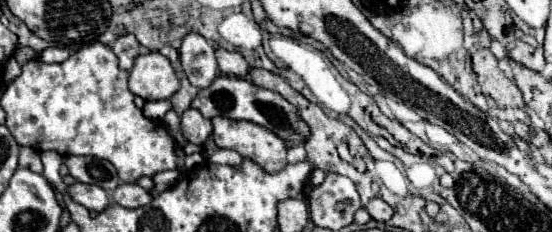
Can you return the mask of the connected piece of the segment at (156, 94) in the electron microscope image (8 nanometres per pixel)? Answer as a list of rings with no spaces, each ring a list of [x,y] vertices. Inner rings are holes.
[[[150,52],[146,56],[138,56],[128,78],[128,88],[134,96],[150,100],[166,100],[178,88],[180,80],[176,78],[170,60],[160,52]]]

